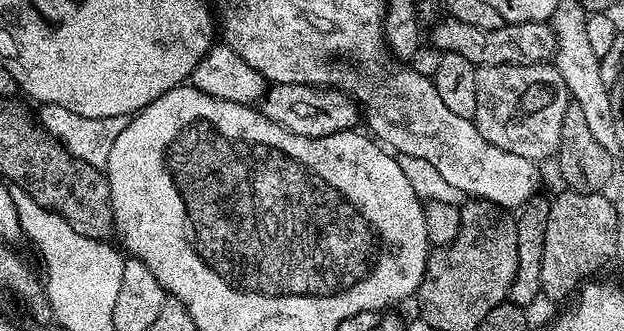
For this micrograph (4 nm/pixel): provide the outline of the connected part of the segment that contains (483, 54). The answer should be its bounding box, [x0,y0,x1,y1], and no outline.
[428,18,558,68]

